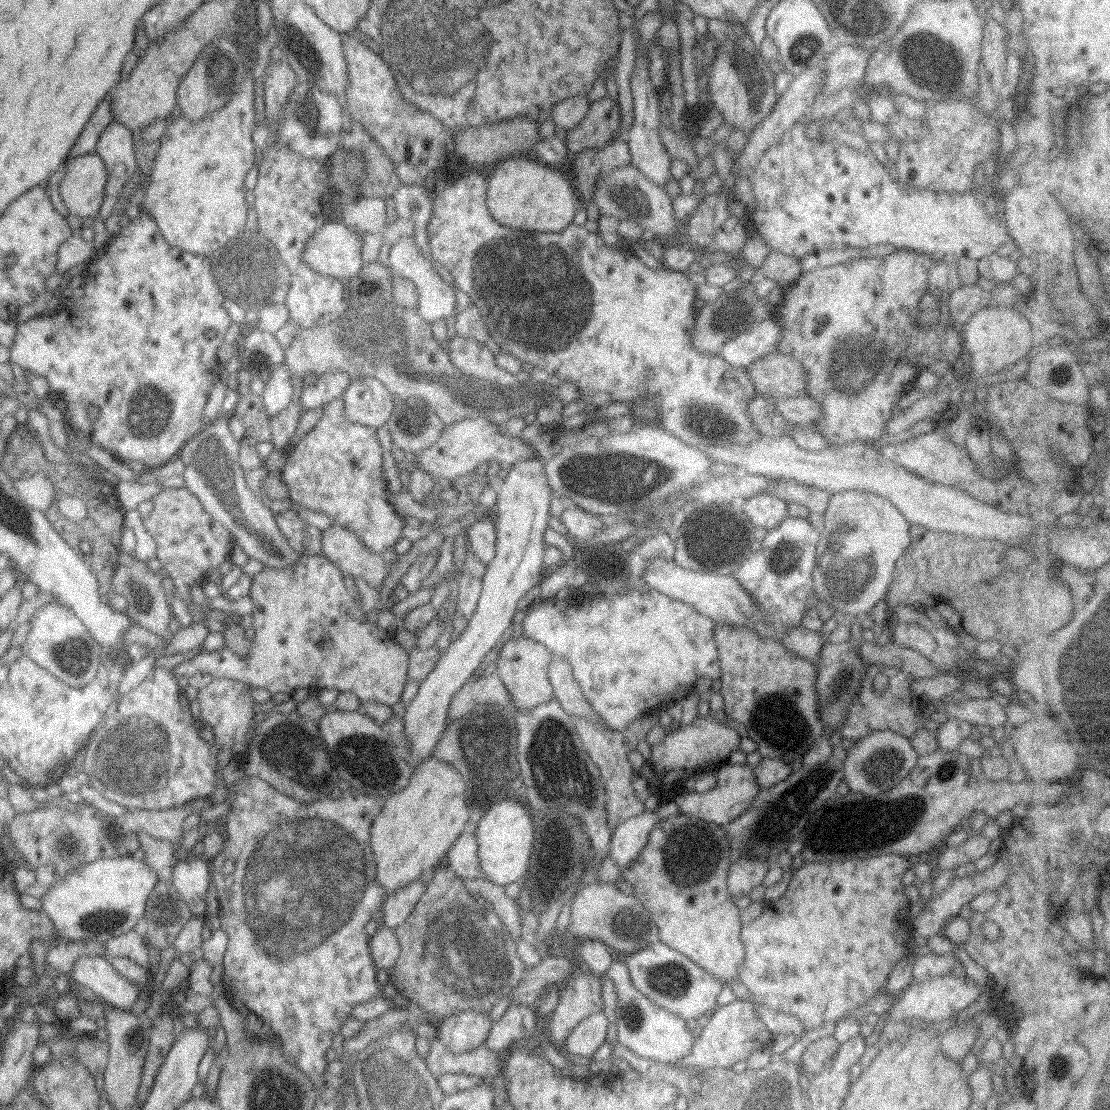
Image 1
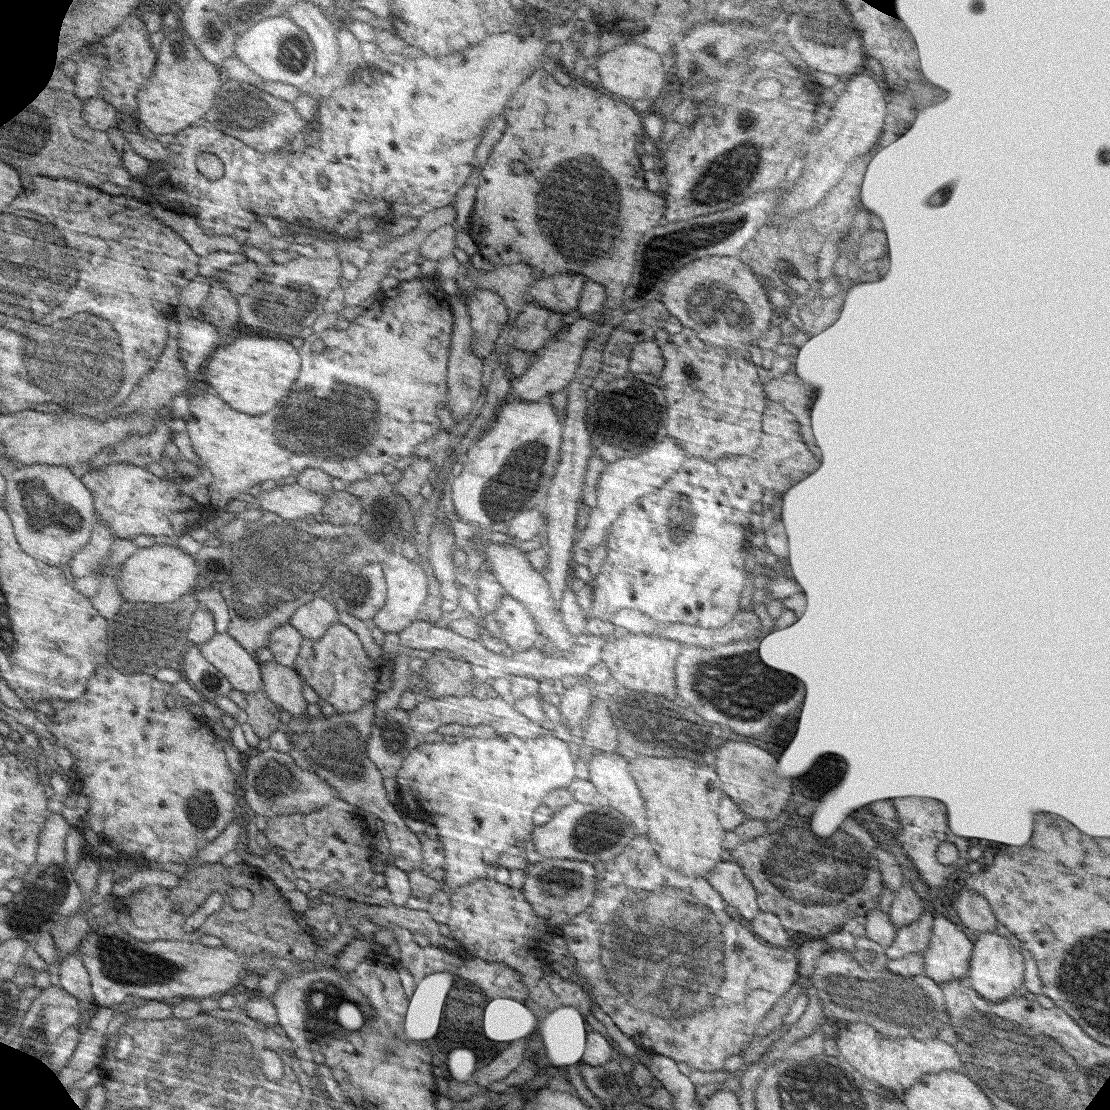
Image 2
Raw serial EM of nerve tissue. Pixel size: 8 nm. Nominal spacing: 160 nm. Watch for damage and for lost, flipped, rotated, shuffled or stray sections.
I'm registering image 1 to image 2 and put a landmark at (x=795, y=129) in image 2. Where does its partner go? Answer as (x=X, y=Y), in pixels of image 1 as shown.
(x=1040, y=495)

